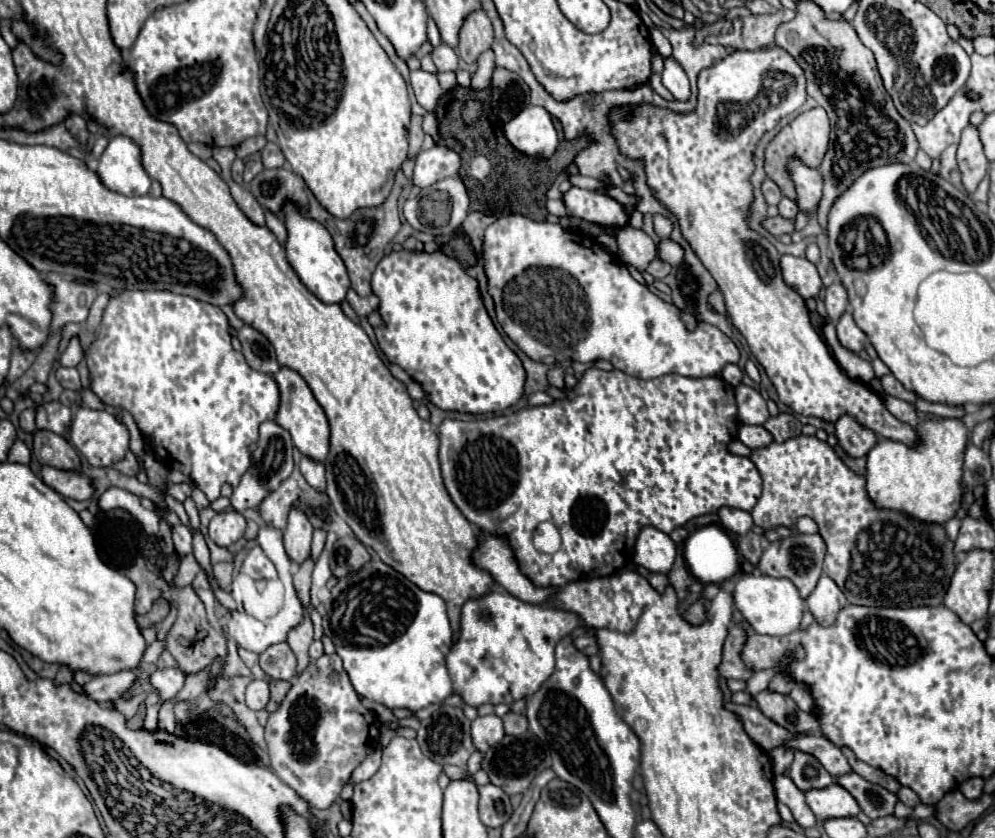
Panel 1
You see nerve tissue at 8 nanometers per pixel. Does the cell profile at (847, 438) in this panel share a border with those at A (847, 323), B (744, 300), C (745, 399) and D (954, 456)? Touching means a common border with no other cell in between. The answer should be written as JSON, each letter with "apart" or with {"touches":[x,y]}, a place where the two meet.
{"A":"apart","B":{"touches":[859,422]},"C":"apart","D":{"touches":[873,447]}}

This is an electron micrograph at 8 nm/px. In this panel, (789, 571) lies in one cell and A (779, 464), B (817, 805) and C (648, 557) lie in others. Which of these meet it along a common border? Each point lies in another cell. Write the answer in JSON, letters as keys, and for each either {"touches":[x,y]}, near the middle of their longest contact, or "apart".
{"A":{"touches":[825,550]},"B":"apart","C":"apart"}

